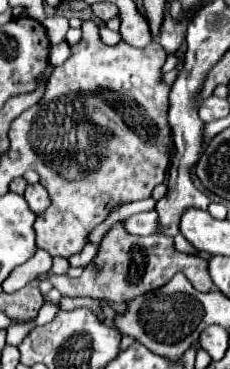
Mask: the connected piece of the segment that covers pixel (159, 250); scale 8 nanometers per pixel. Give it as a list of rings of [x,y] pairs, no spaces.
[[[118,221],[102,237],[96,257],[82,269],[82,275],[78,279],[70,279],[68,275],[53,273],[46,273],[40,279],[48,279],[66,297],[90,297],[90,299],[102,299],[108,303],[128,303],[136,299],[138,295],[160,289],[180,271],[190,279],[194,287],[198,287],[198,291],[206,291],[206,287],[214,285],[208,275],[208,261],[176,251],[174,237],[164,233],[156,233],[148,237],[130,235],[124,229],[124,223]]]

